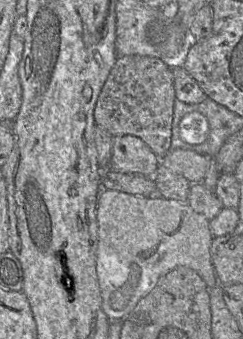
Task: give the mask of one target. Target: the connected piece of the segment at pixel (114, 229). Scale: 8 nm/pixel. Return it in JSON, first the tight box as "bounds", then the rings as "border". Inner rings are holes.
{"bounds":[96,189,219,321],"border":[[[104,189],[97,200],[96,216],[96,272],[102,310],[110,321],[122,321],[126,318],[139,300],[151,292],[159,278],[178,266],[194,264],[194,269],[207,286],[213,288],[219,283],[211,262],[210,247],[214,236],[210,230],[209,220],[194,211],[187,202],[170,200],[158,195],[138,196]],[[133,263],[141,268],[138,286],[122,310],[114,309],[111,306],[111,295],[127,281]]]}

